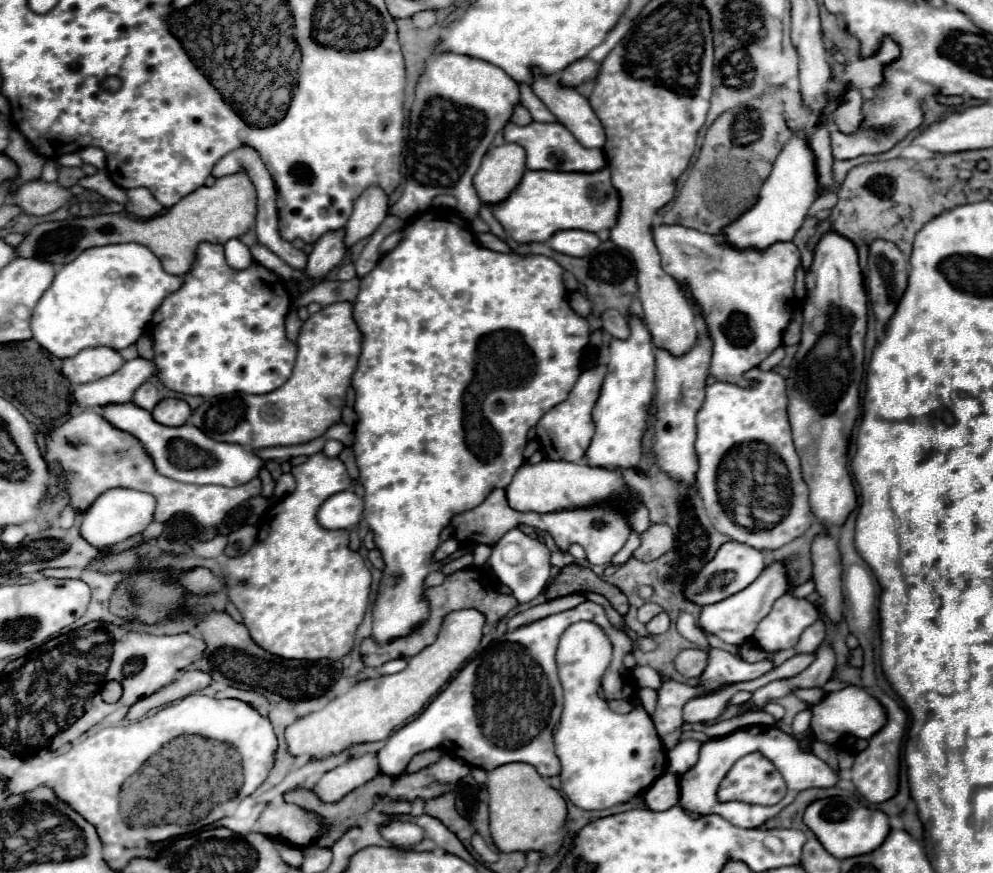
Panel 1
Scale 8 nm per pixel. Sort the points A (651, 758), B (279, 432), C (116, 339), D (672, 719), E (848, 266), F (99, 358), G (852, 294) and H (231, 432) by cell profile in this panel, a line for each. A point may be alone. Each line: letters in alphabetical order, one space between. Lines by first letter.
A
B H
C
D
E G
F

